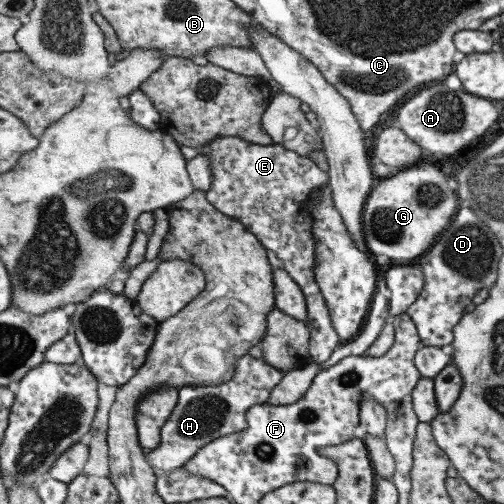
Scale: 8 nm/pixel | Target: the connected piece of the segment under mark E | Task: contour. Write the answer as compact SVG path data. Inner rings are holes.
M224 136L208 140L197 148L189 145L179 145L185 160L194 156L206 156L210 168L210 185L204 191L207 202L225 216L238 220L243 226L255 235L255 238L266 250L275 252L281 260L283 271L287 273L303 293L306 304L304 323L308 328L308 355L313 363L322 363L327 360L335 347L341 344L330 323L330 312L321 296L318 284L315 282L313 261L315 256L314 236L311 230L310 207L307 205L310 192L315 187L321 187L327 182L327 175L311 159L299 156L296 152L283 148L280 144L258 145L248 143L246 140L235 136Z

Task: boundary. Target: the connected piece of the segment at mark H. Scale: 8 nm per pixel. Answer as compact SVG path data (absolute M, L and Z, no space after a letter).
M247 354L239 357L227 382L179 387L176 405L160 428L159 444L149 452L144 451L151 461L151 466L163 472L179 470L204 444L220 436L243 430L246 427L246 410L254 404L265 403L270 390L287 373Z

